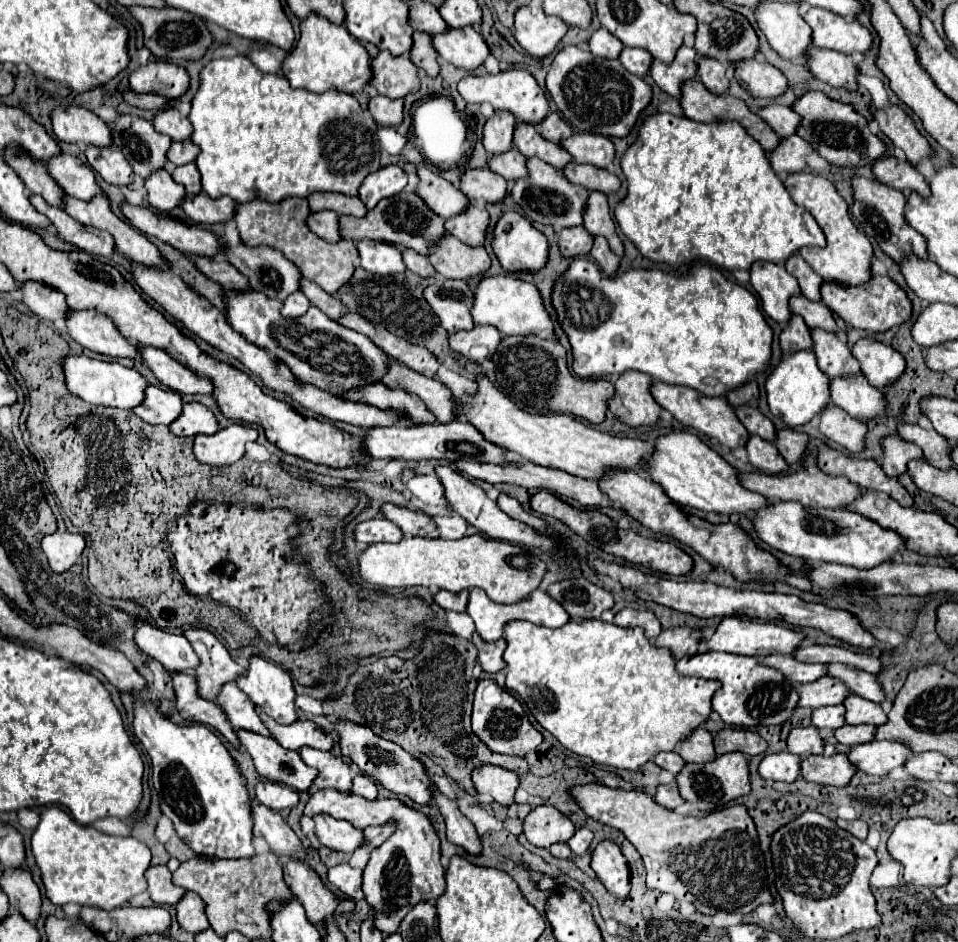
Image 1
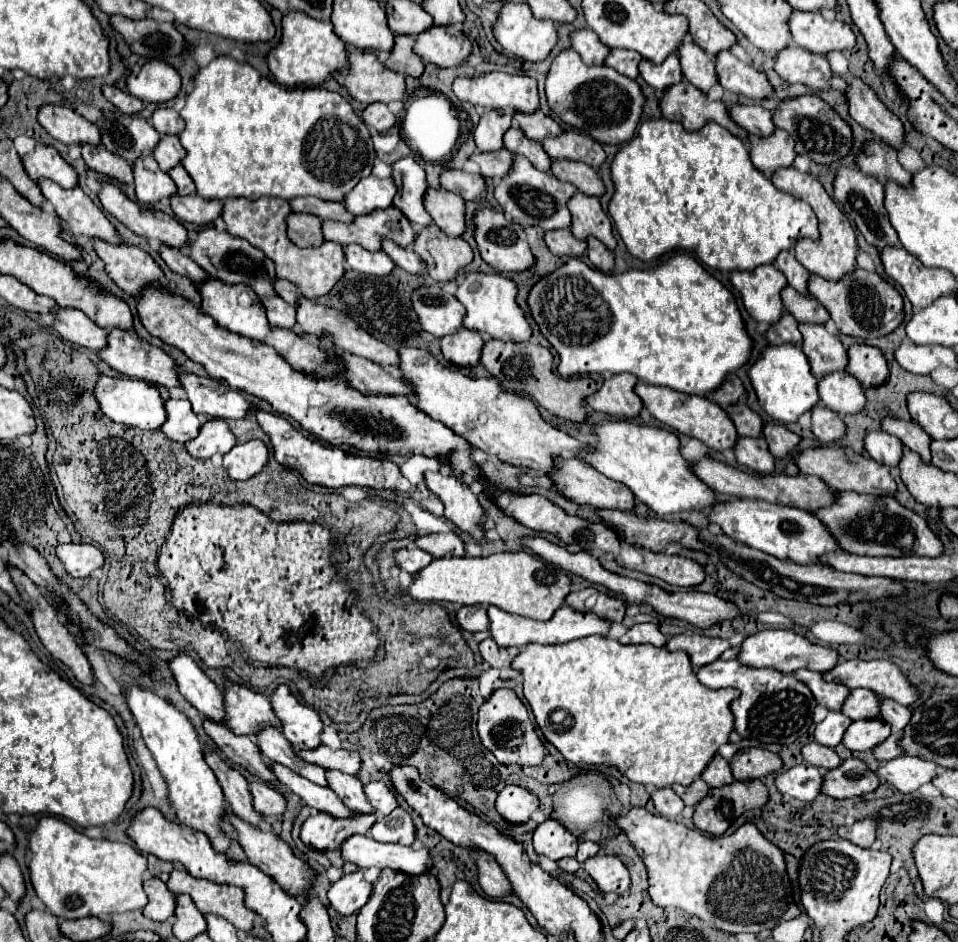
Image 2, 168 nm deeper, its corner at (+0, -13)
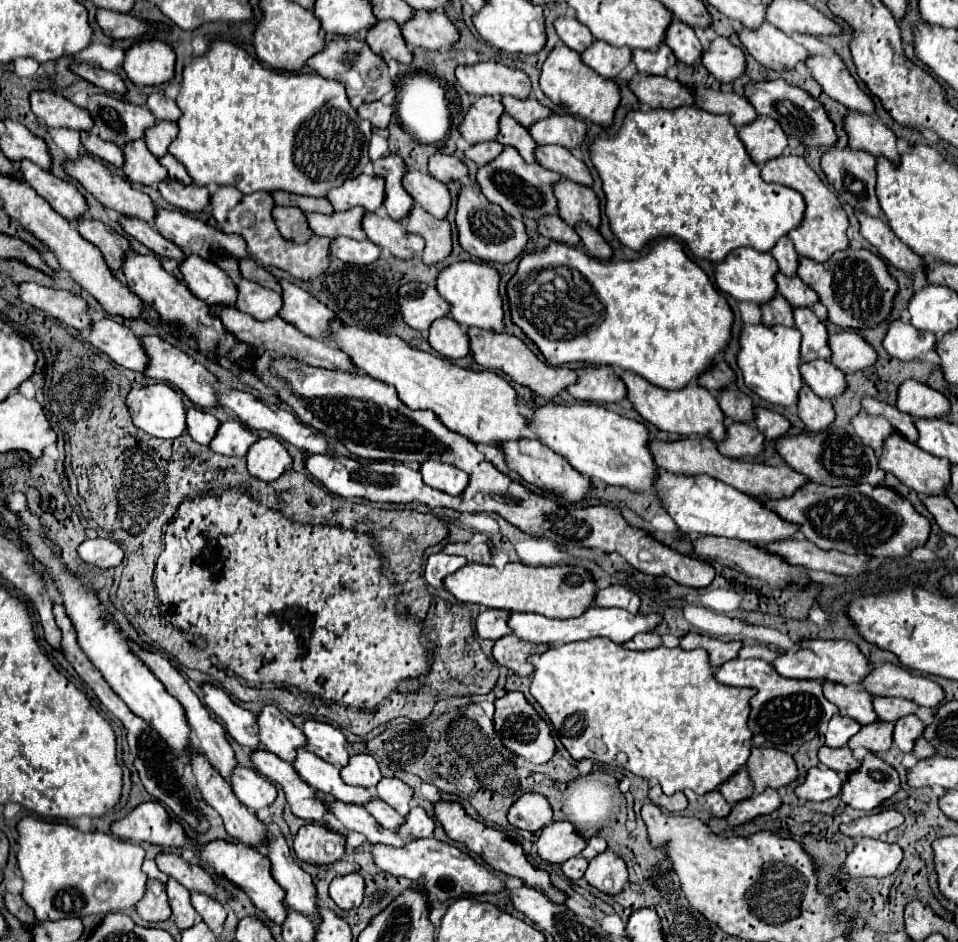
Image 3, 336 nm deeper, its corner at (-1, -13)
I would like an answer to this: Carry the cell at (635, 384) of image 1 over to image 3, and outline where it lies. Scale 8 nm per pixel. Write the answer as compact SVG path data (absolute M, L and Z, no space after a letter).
M588 367L566 391L578 401L598 405L620 403L628 395L624 381L612 367Z

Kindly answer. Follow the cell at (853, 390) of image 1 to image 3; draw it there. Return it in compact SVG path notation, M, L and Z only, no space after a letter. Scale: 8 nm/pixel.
M816 359L812 363L802 363L800 369L804 383L822 399L834 399L848 389L844 371L834 367L830 361Z

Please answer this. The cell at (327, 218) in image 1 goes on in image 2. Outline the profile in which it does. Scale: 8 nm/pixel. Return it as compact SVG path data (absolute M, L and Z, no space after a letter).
M291 213L287 217L287 237L297 247L313 247L323 243L321 221L315 215L307 213Z

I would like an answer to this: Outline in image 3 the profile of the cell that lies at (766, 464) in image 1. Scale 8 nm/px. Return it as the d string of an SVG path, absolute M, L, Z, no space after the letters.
M730 423L726 439L718 445L720 453L732 459L756 457L764 451L764 435L754 423Z

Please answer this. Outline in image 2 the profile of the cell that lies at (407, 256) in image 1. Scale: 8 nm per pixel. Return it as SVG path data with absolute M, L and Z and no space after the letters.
M383 241L383 251L395 261L395 265L403 267L407 273L419 275L419 273L425 273L427 269L423 259L419 259L419 255L413 251L413 247L399 247L397 243Z

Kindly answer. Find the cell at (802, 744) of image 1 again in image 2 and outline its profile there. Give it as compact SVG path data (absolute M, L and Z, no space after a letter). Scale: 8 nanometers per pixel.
M809 743L803 747L803 757L807 763L823 769L823 771L829 771L829 769L835 769L841 765L841 757L835 753L835 749L831 747L823 747L819 743Z

